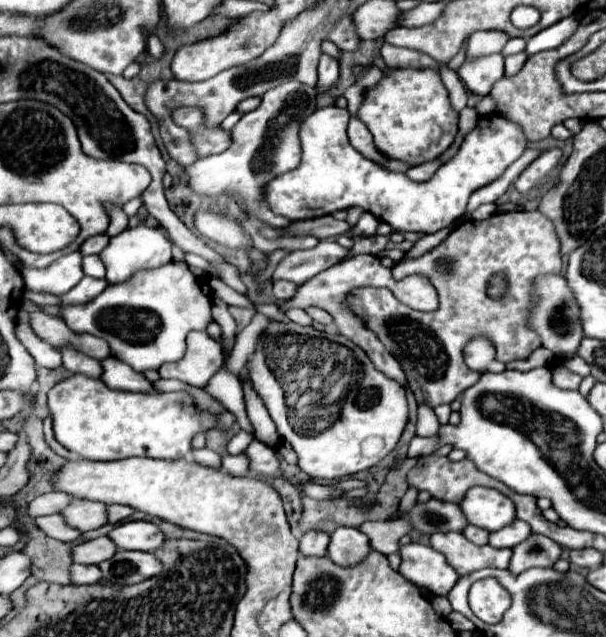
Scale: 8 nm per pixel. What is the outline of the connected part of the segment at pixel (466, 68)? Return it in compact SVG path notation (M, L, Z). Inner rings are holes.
M500 53L466 59L458 67L458 75L468 91L476 95L488 95L492 85L504 77L504 57Z

